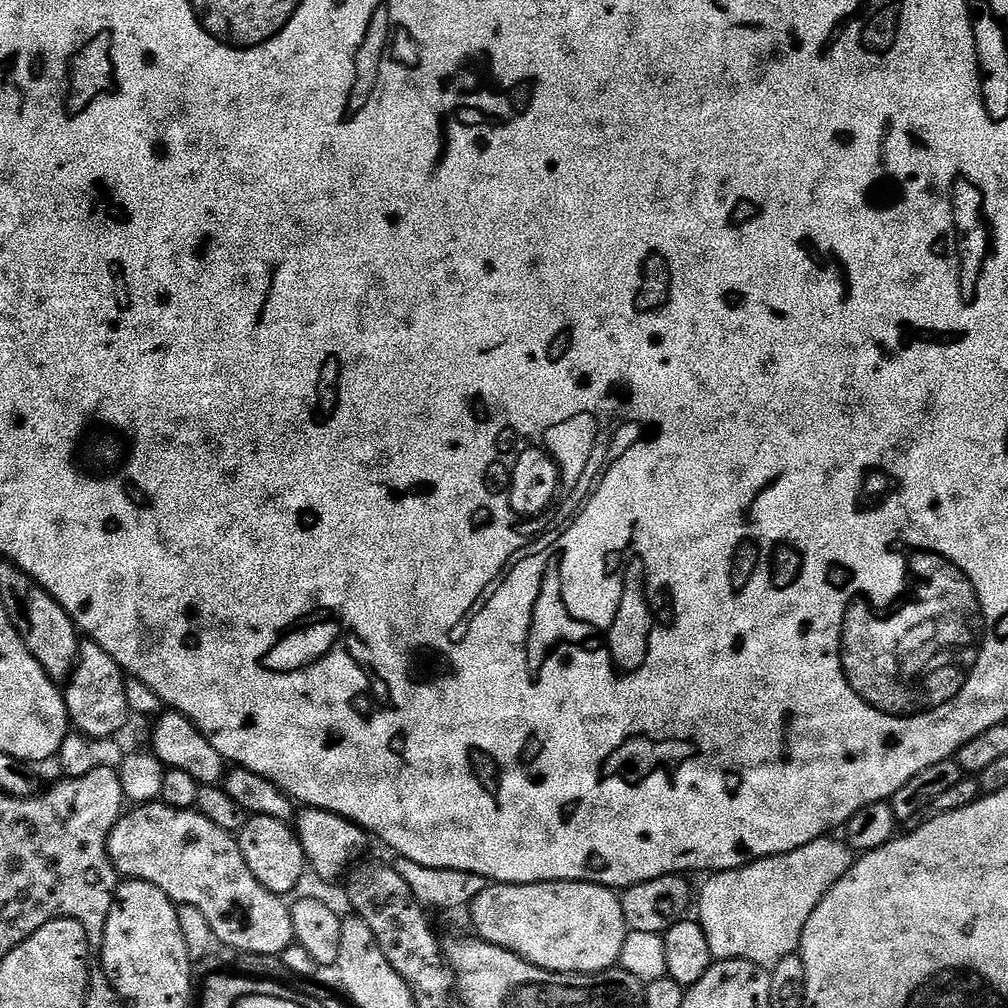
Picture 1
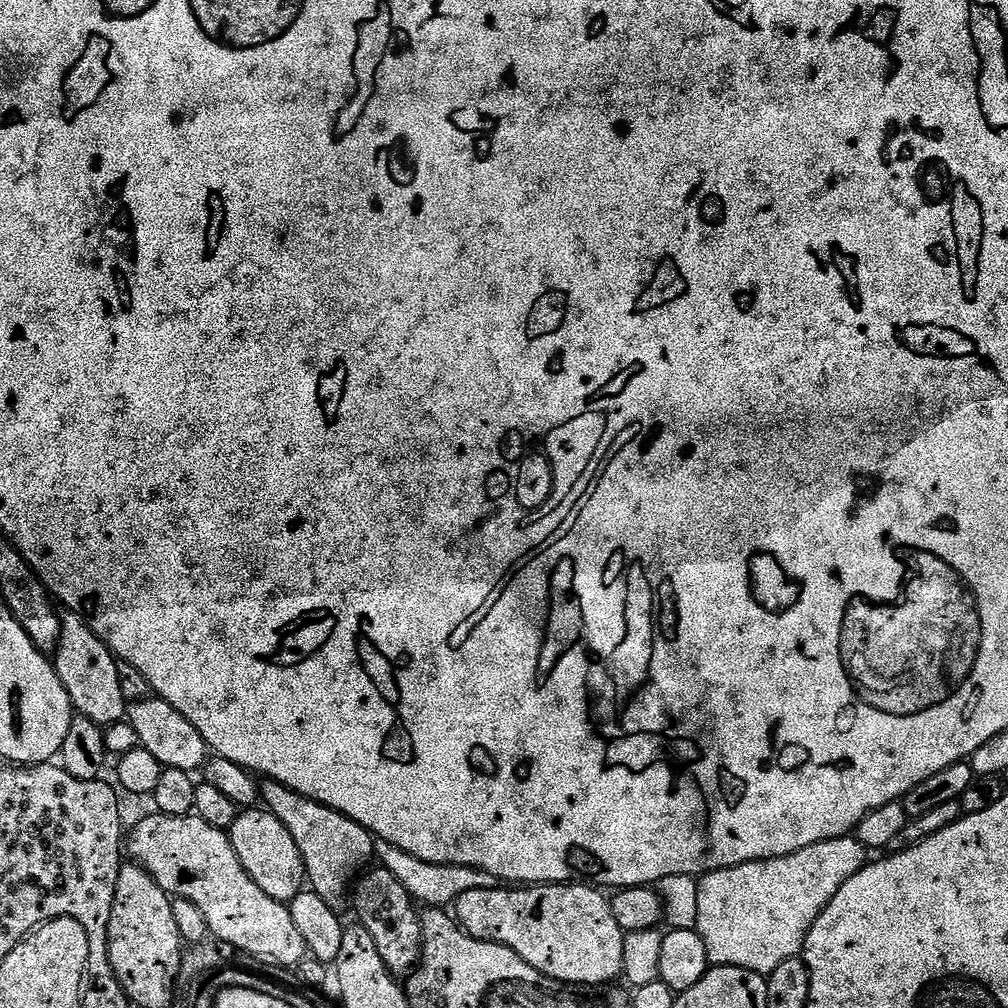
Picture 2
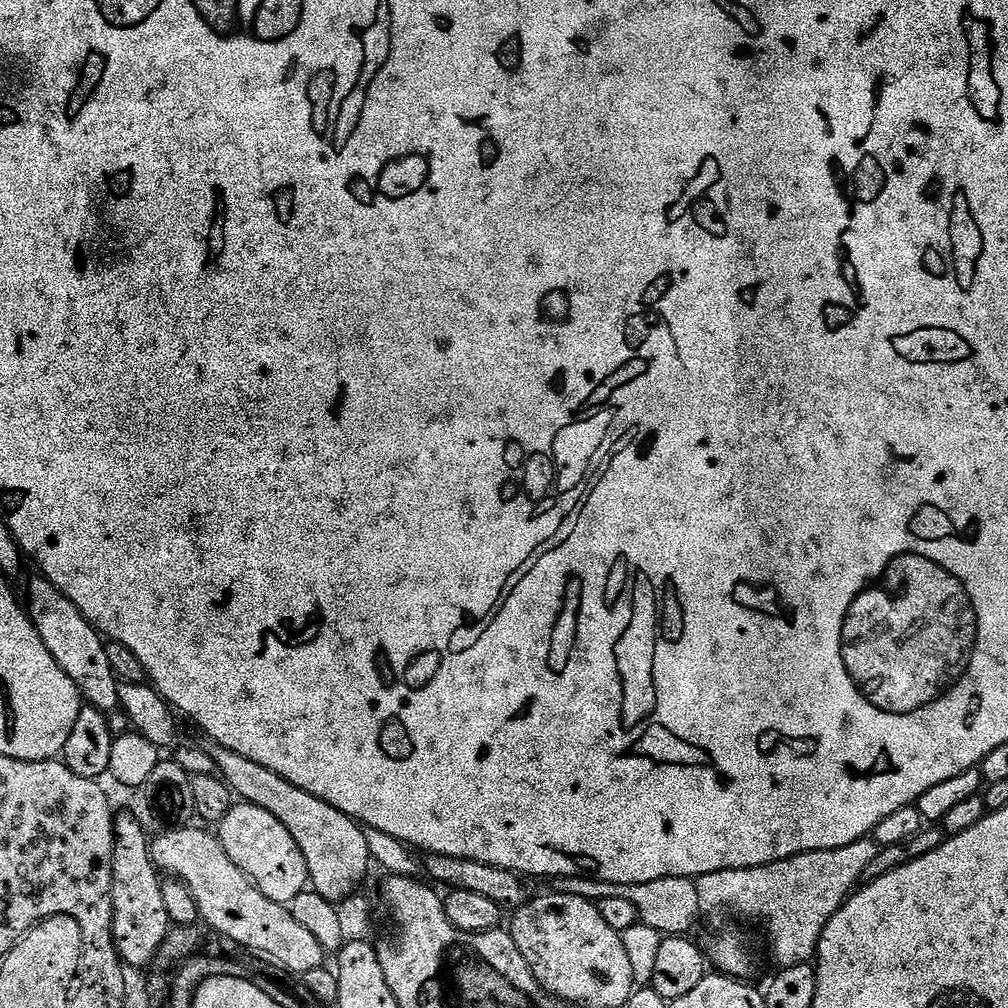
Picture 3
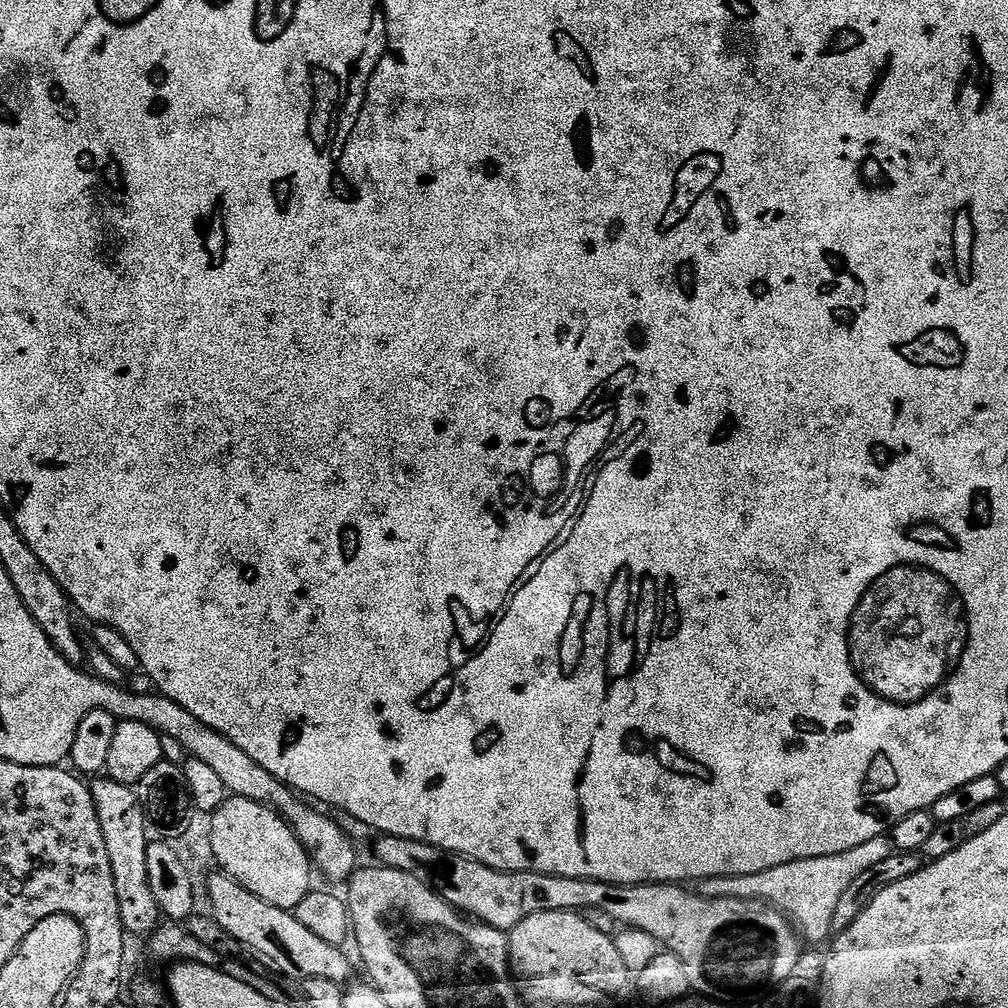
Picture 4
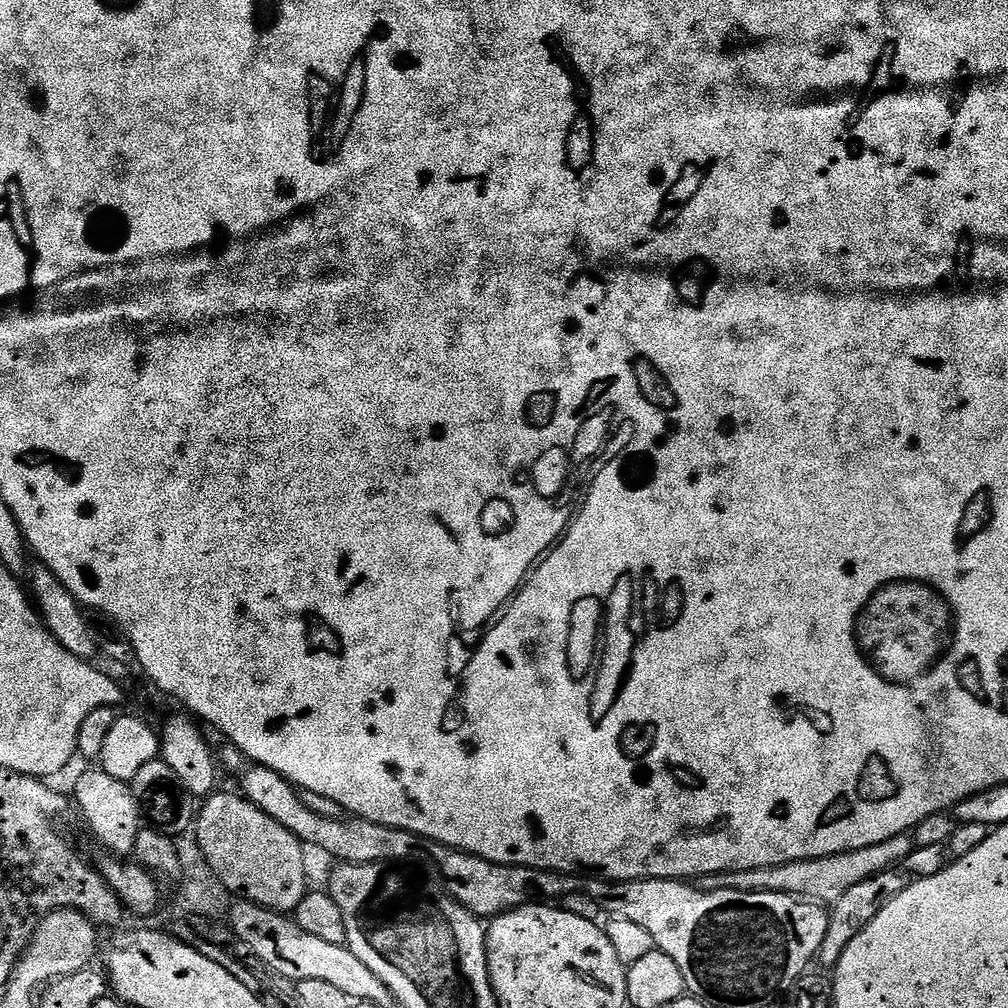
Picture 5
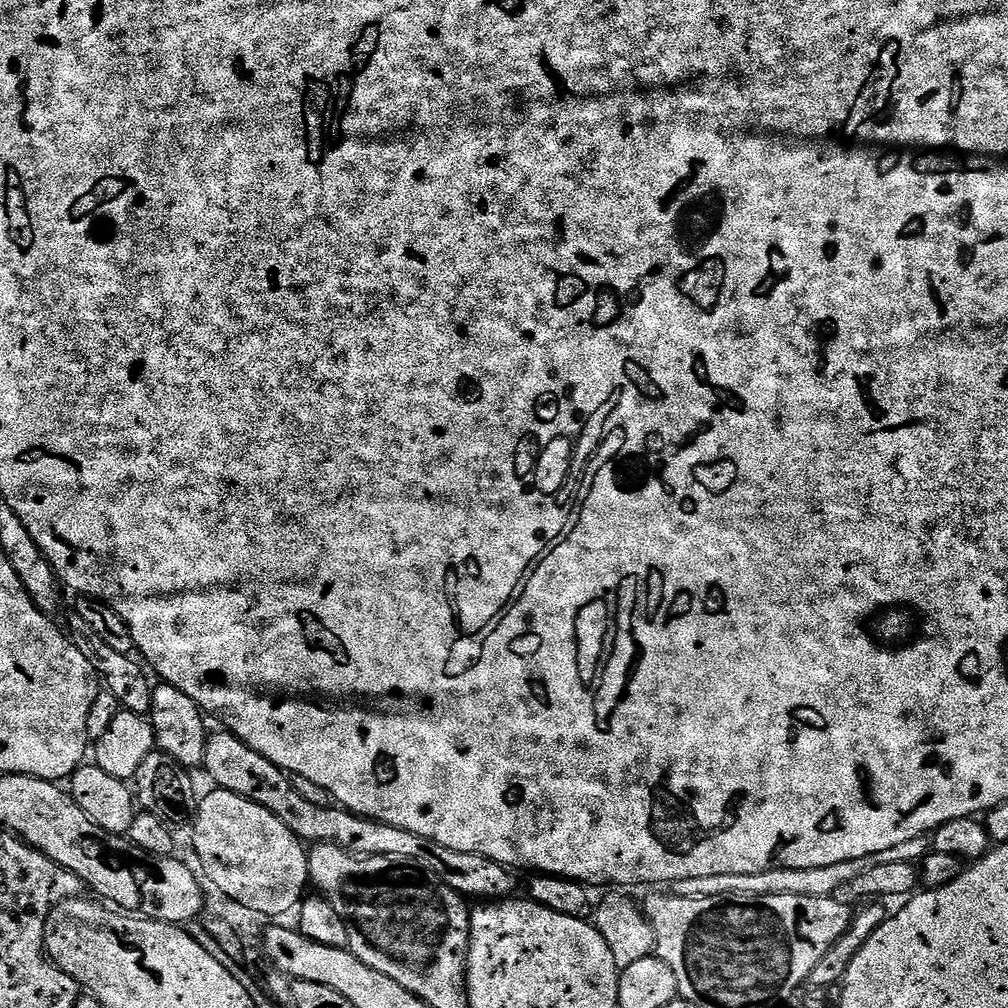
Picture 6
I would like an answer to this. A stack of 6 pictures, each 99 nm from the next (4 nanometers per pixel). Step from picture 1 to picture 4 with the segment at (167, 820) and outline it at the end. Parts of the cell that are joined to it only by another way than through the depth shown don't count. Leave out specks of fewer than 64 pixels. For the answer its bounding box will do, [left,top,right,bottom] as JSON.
[206,874,352,985]

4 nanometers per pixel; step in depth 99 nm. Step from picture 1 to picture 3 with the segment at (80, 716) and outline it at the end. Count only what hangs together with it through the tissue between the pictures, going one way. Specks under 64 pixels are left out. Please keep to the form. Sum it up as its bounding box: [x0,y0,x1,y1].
[26,574,121,714]

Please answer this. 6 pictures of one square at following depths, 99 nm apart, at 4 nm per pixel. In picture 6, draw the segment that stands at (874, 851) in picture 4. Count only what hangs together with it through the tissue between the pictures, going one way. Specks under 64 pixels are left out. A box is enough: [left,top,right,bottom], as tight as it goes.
[674,836,932,896]

